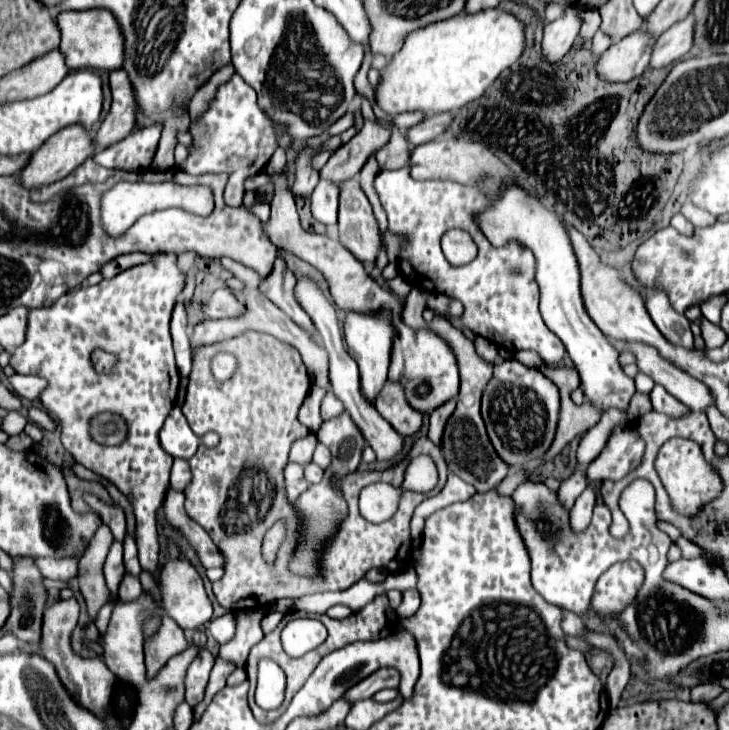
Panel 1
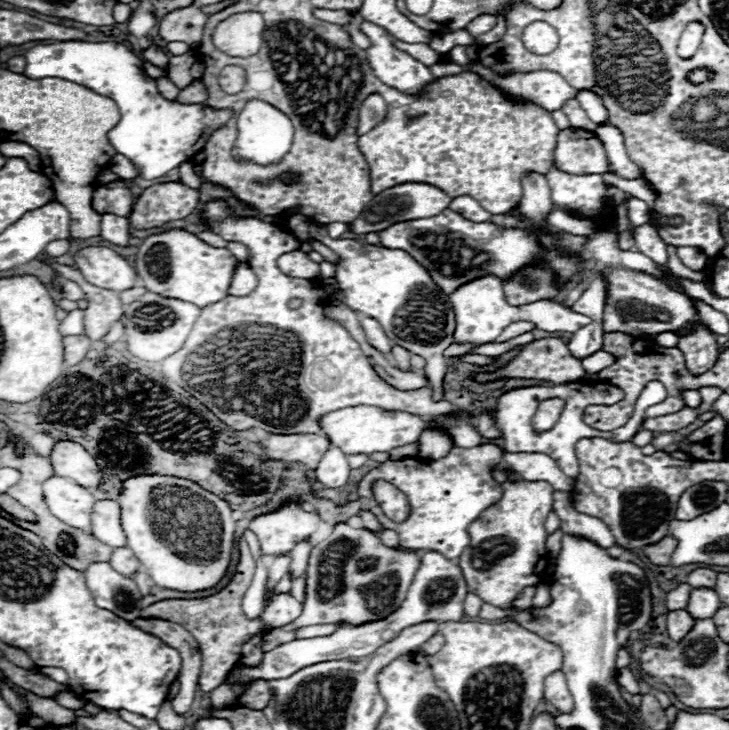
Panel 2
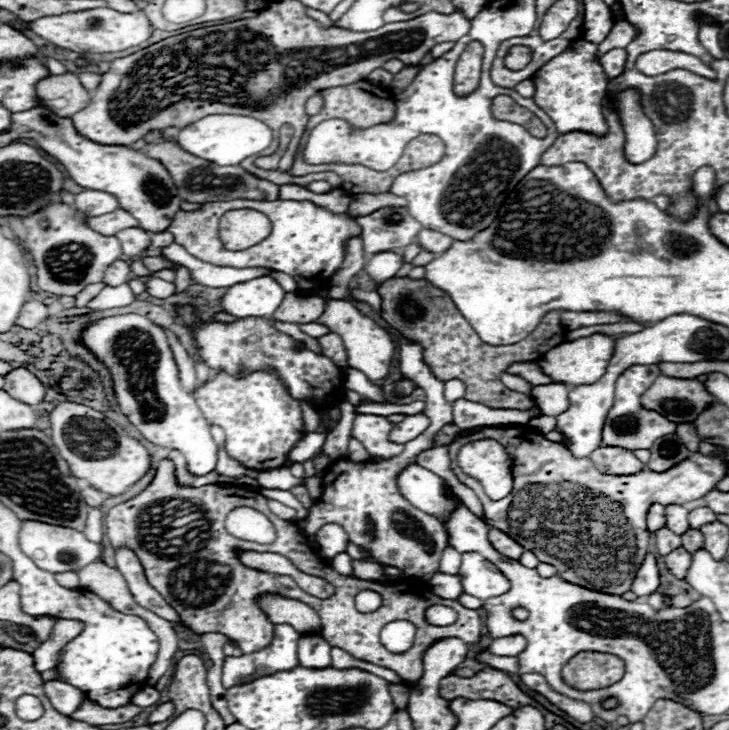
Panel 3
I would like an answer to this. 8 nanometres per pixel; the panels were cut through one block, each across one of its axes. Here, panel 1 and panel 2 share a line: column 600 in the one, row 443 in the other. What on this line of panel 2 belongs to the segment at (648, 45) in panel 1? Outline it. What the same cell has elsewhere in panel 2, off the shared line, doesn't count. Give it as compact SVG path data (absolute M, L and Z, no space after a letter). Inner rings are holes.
M60 440L54 444L50 454L52 468L58 476L72 478L76 484L84 488L98 488L102 480L102 472L92 454L88 454L82 444Z

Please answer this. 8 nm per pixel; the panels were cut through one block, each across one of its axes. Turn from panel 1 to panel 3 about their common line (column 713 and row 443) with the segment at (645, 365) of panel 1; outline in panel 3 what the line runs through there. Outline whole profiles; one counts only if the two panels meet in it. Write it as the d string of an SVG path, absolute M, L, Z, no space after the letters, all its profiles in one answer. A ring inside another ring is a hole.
M424 414L406 416L402 422L394 424L394 428L390 430L390 440L396 444L406 444L416 436L420 436L428 426L430 426L430 420Z

